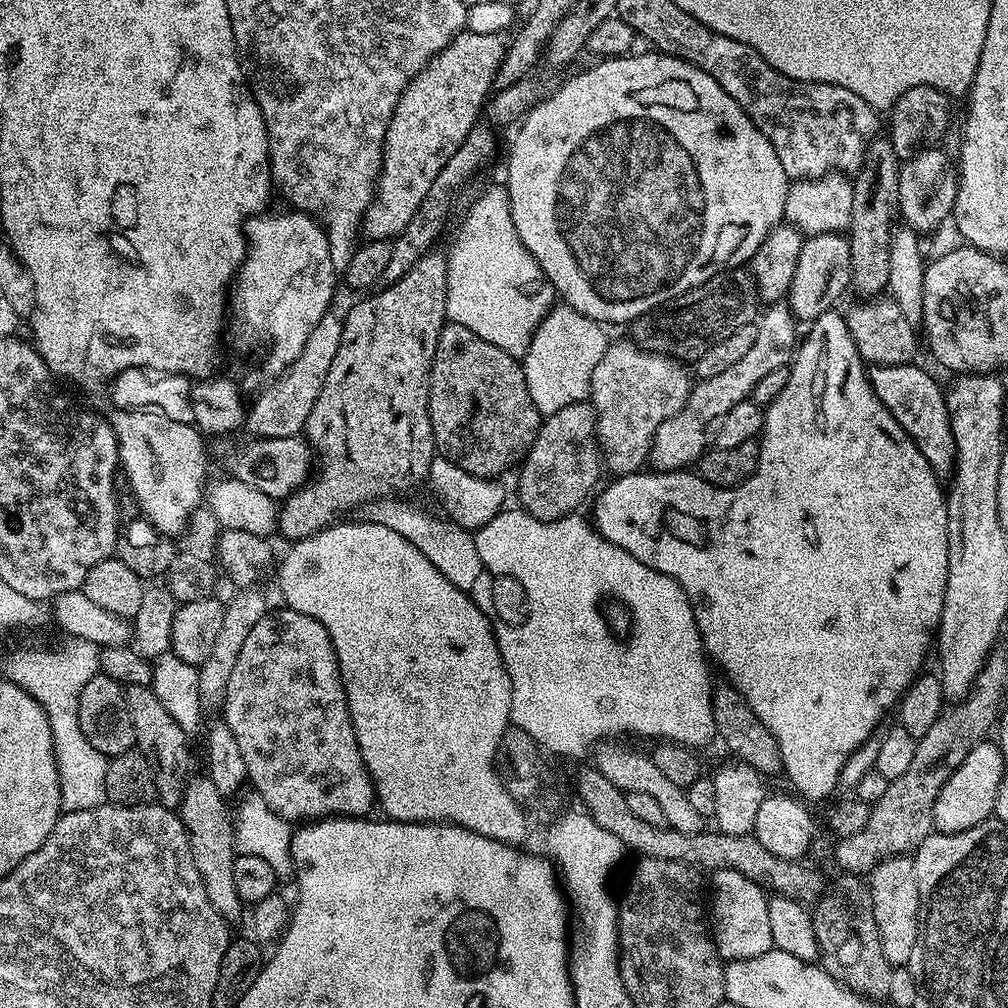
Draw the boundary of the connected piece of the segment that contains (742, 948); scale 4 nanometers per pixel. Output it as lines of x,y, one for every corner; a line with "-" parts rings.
718,870
711,873
710,879
712,879
710,928
714,933
714,943
720,951
721,960
727,962
758,958
772,951
769,893
754,882
750,882
746,874
738,874
738,870

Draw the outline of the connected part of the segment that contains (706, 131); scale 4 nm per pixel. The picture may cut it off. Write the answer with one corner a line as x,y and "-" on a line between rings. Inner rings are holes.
655,50
647,51
642,53
641,56
629,54
601,59
596,62
593,68
588,68
585,72
570,77
561,88
559,85
551,96
547,96
527,112
519,125
520,133
513,138
512,149
508,152
508,181
506,181
506,187
508,189
508,201
510,202
510,214
514,218
514,230
518,230
518,238
522,238
526,250
530,250
530,254
536,259
538,266
542,266
546,278
562,297
563,303
582,314
586,314
591,320
601,321
608,326
624,323
624,325
627,325
631,321
637,320
638,317
645,316
653,308
658,308
661,304
673,300
676,296
681,296
683,292
698,287
702,282
706,282
710,277
715,276
717,272
725,271
729,266
740,266
751,261
753,254
758,250
758,246
762,246
762,242
772,233
773,228
784,220
786,194
790,183
788,175
782,170
782,162
778,162
778,154
772,143
765,138
760,127
752,121
752,117
744,113
742,106
738,106
738,102
734,102
734,98
730,98
730,94
726,94
726,90
722,90
722,86
718,86
718,82
714,82
714,78
710,78
710,74
706,74
702,69
696,68
692,64
687,64
686,61
680,60
676,56
670,56

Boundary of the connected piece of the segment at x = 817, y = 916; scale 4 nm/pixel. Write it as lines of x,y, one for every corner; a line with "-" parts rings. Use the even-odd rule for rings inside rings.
840,874
811,909
814,938
818,938
820,954
819,963
838,983
844,984
861,996
877,1002
883,1001
890,994
890,974
893,965
886,962
886,954
882,954
882,942
878,936
878,922
874,920
874,902
872,889
859,875

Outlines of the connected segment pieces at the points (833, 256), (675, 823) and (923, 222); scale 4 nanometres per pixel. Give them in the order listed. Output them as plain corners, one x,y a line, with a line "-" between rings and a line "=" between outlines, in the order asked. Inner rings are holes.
831,232
807,237
798,254
798,266
794,266
794,278
788,287
786,303
792,315
800,322
817,320
844,291
849,291
852,282
852,258
847,235
=
600,742
594,748
594,756
596,752
594,766
606,779
614,782
625,794
629,792
650,794
659,803
659,808
665,815
667,827
678,830
682,834
694,834
701,831
702,818
690,807
685,789
674,786
674,782
668,781
662,775
662,770
654,766
651,755
644,753
643,756
640,752
624,752
622,745
612,743
616,742
=
925,146
914,156
907,157
900,166
898,182
898,216
917,234
940,228
951,217
954,198
958,194
958,168
940,146

